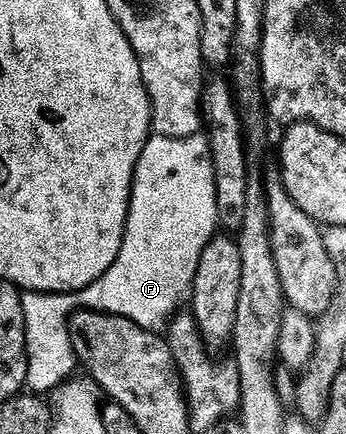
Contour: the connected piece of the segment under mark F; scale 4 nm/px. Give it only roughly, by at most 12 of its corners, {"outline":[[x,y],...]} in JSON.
{"outline":[[152,134],[121,249],[76,291],[23,291],[31,393],[76,370],[67,318],[159,329],[217,231],[206,134]]}

